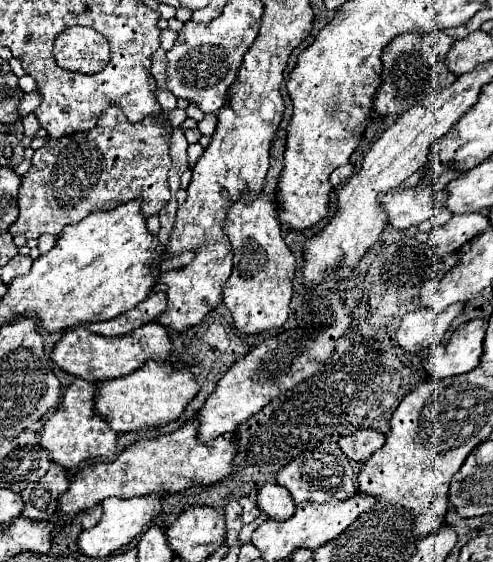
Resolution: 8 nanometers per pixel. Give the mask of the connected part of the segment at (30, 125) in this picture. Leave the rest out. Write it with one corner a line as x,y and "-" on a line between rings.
28,115
28,117
24,117
24,119
22,119
22,125
24,125
24,135
30,137
30,139
34,139
36,131
40,129
40,123
38,123
36,115

